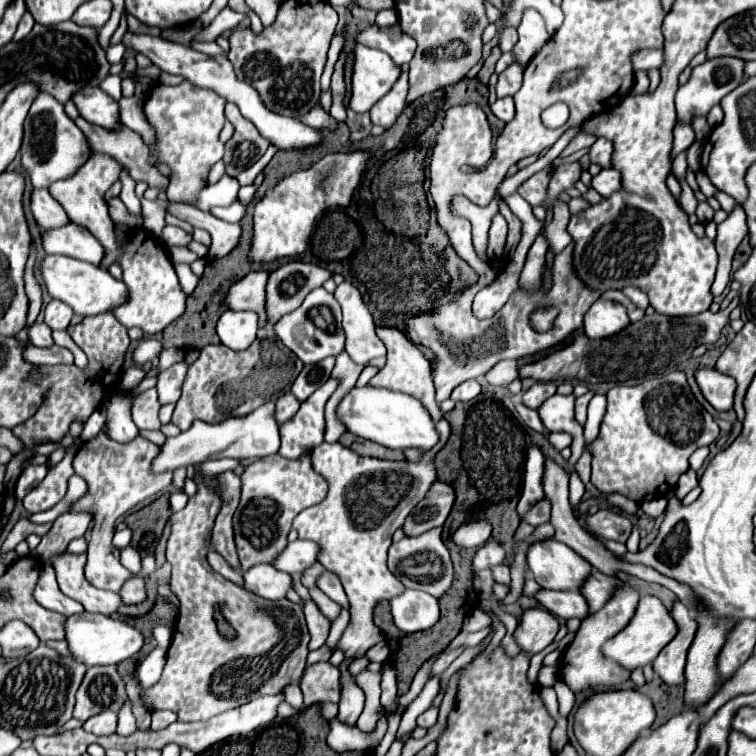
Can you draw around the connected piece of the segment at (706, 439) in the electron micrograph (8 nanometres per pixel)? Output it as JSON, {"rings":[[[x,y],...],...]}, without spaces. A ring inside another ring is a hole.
{"rings":[[[671,372],[637,386],[615,386],[607,392],[607,404],[609,406],[601,422],[601,432],[597,440],[587,446],[593,450],[591,482],[605,494],[617,492],[639,504],[645,500],[661,498],[667,492],[675,490],[679,476],[689,470],[689,456],[699,446],[707,446],[719,436],[717,422],[703,406],[699,406],[683,372]]]}

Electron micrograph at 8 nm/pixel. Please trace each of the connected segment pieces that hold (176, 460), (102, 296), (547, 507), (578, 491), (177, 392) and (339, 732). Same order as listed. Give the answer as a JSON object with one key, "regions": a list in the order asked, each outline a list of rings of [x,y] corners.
{"regions":[[[[265,402],[257,410],[247,416],[239,418],[225,418],[223,422],[203,422],[195,420],[193,426],[179,436],[167,438],[161,446],[159,454],[151,462],[151,474],[175,472],[177,468],[189,468],[205,460],[219,460],[219,458],[235,458],[235,460],[249,460],[261,458],[279,452],[279,424],[275,416],[275,402]]],[[[45,256],[39,264],[39,270],[49,296],[69,304],[77,314],[93,316],[109,312],[113,306],[119,306],[119,302],[125,302],[125,284],[115,280],[107,270],[101,270],[89,262],[81,262],[69,256]]],[[[543,498],[529,508],[529,512],[523,516],[523,522],[531,524],[531,526],[541,526],[541,524],[549,522],[549,516],[551,516],[551,504],[547,498]]],[[[571,468],[569,492],[571,492],[571,506],[573,506],[573,512],[575,512],[575,514],[579,514],[579,510],[577,510],[577,504],[579,504],[581,496],[583,496],[583,492],[585,492],[585,484],[581,482],[581,478],[577,476],[577,472],[573,471],[573,468]]],[[[177,362],[159,374],[157,392],[159,392],[161,406],[175,404],[181,398],[181,386],[183,386],[185,374],[187,374],[187,366],[183,362]]],[[[383,716],[377,722],[377,730],[373,734],[361,734],[355,726],[345,726],[337,718],[331,720],[331,732],[327,736],[327,746],[333,752],[347,752],[347,750],[369,750],[373,740],[381,740],[387,732],[387,717]]]]}

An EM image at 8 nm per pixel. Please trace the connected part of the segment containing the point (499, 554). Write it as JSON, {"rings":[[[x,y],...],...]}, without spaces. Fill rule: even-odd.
{"rings":[[[487,542],[479,548],[477,556],[473,558],[472,571],[474,574],[493,564],[501,564],[505,560],[505,546],[497,542]]]}

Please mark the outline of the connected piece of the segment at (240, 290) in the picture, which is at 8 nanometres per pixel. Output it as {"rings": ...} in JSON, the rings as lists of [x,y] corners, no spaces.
{"rings":[[[249,272],[241,282],[233,284],[229,290],[229,298],[225,300],[231,310],[253,310],[259,314],[259,326],[265,328],[269,324],[265,312],[265,286],[269,272]]]}

